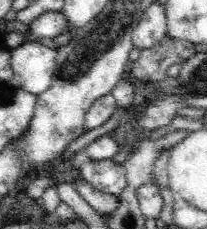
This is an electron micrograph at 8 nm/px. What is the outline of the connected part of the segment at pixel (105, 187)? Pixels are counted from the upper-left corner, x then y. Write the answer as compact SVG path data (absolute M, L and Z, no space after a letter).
M110 158L106 160L90 159L80 166L79 174L86 179L86 182L94 185L96 190L113 194L115 198L120 197L127 185L125 168Z

